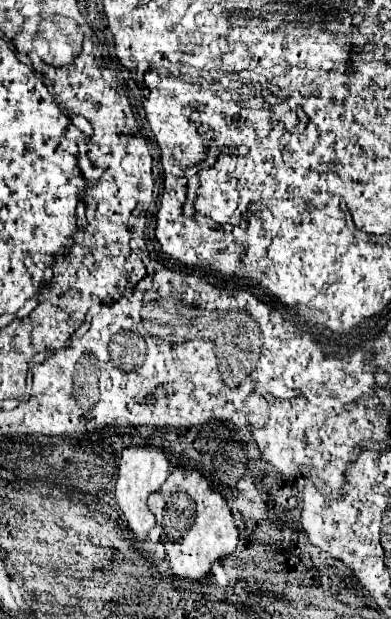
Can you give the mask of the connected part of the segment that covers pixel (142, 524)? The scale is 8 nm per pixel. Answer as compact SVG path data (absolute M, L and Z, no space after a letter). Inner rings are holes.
M129 447L121 453L118 465L117 485L115 485L115 499L121 514L127 521L127 526L139 541L148 537L148 532L155 526L156 519L147 509L147 499L151 493L159 491L165 479L169 477L167 457L159 449L151 447Z

